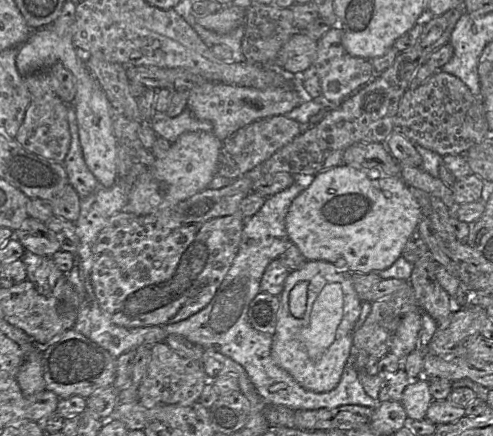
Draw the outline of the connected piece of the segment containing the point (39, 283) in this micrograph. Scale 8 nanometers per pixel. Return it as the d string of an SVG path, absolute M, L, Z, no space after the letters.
M25 251L22 258L27 272L27 280L44 296L51 296L57 282L66 274L62 273L50 257Z

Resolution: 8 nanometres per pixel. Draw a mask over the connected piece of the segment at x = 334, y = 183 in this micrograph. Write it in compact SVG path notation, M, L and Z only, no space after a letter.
M342 163L317 174L309 186L292 201L285 218L286 231L291 243L297 246L307 260L327 261L338 267L348 269L350 272L370 273L381 272L389 268L402 255L402 251L409 237L417 231L420 220L420 207L410 187L399 176L370 177L368 175L369 171L357 169L351 165Z

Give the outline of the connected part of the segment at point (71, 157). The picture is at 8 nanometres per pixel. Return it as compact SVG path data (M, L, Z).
M72 104L68 105L67 119L71 142L62 165L66 171L69 184L76 190L80 198L84 198L90 195L100 184L85 163L79 141L76 113Z

